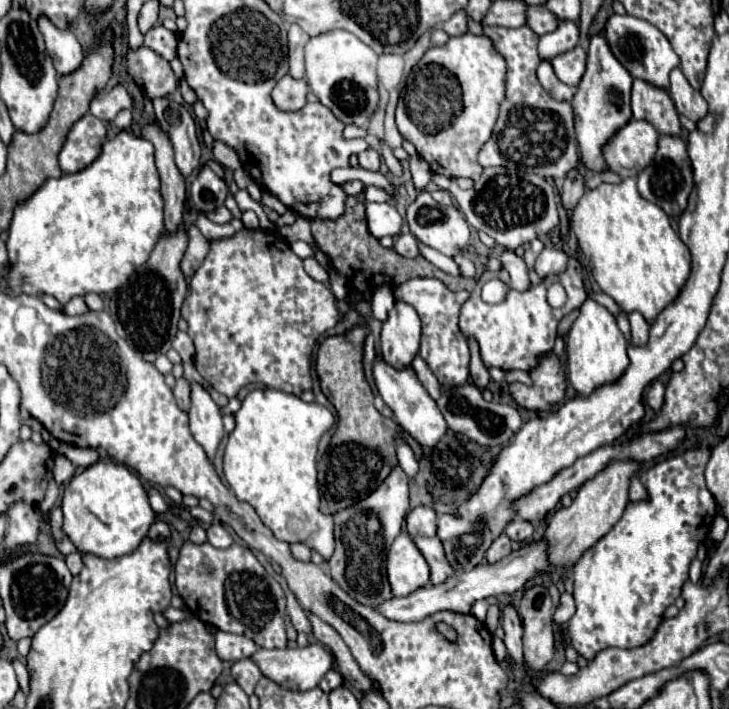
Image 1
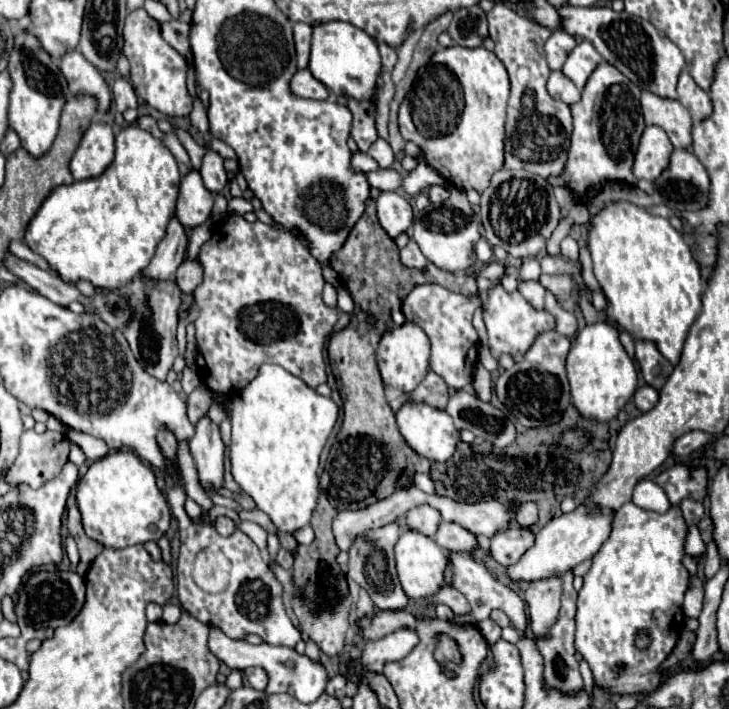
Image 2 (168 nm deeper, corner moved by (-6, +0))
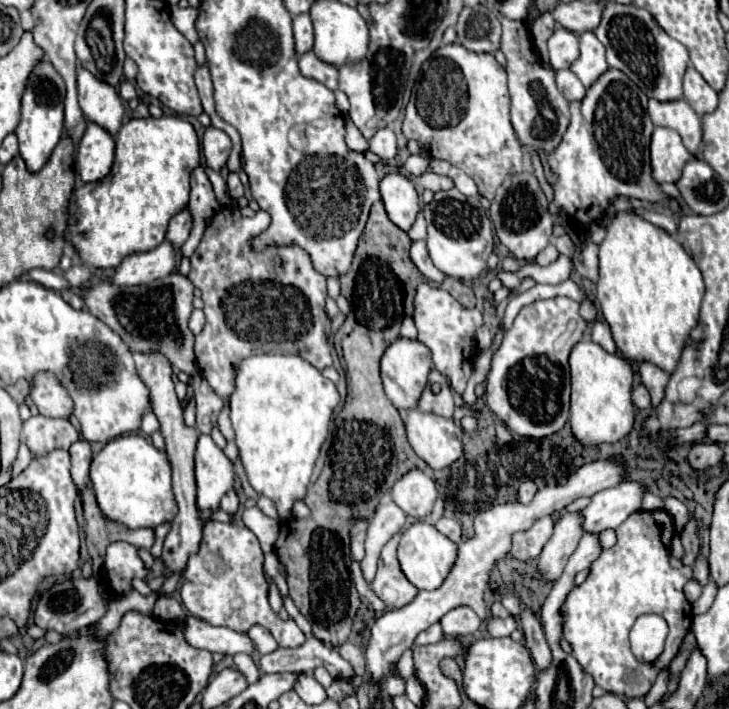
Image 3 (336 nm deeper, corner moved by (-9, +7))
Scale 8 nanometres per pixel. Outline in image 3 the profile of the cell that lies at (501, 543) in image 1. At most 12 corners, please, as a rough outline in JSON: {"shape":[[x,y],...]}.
{"shape":[[552,518],[514,534],[510,556],[532,560],[550,540]]}

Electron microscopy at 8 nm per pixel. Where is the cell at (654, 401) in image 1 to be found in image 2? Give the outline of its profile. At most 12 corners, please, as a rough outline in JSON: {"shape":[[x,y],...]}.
{"shape":[[649,385],[635,391],[639,411],[653,409],[659,393]]}

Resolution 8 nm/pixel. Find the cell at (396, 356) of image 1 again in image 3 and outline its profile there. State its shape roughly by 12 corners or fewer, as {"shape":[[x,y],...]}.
{"shape":[[400,336],[380,360],[384,392],[414,408],[432,370],[430,350]]}

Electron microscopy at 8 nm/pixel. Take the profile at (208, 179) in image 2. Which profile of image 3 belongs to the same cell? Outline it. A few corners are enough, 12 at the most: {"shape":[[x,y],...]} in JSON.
{"shape":[[210,126],[202,138],[206,164],[220,172],[232,150],[230,138]]}

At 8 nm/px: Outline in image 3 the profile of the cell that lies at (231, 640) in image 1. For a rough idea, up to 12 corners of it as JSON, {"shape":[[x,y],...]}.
{"shape":[[252,626],[248,636],[260,654],[274,652],[278,642],[266,628]]}

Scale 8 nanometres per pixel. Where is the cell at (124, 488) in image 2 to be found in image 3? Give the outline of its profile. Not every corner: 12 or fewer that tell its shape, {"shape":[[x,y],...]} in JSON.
{"shape":[[140,434],[92,458],[102,516],[130,530],[178,512],[170,462]]}

